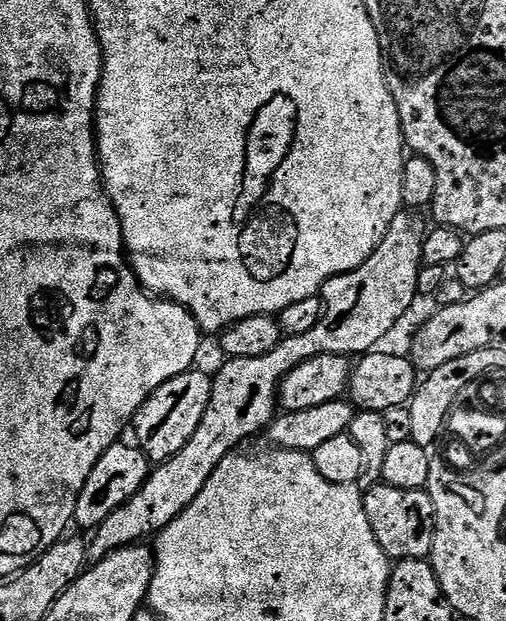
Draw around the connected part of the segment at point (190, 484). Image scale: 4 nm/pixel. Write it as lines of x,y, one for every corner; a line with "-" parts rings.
400,211
373,255
369,255
359,269
340,273
324,283
321,296
325,312
321,323
317,323
313,331
306,335
284,337
282,343
269,351
269,355
261,355
258,359
232,357
222,362
224,365
220,367
219,374
214,374
211,382
209,407
205,407
197,435
193,435
193,439
189,439
189,443
185,443
185,447
181,447
173,459
158,462
141,491
137,491
129,503
113,511
113,515
109,515
109,519
94,530
92,537
95,538
89,541
92,562
101,561
127,545
147,539
143,537
154,538
166,525
173,523
173,519
177,519
181,511
185,511
189,503
201,495
221,459
232,456
242,446
239,445
242,441
257,436
259,432
260,436
275,420
279,386
289,371
326,353
370,353
382,337
390,335
391,328
410,311
415,297
420,296
419,270
424,266
423,244
429,232
429,225
423,222
423,216
419,211

